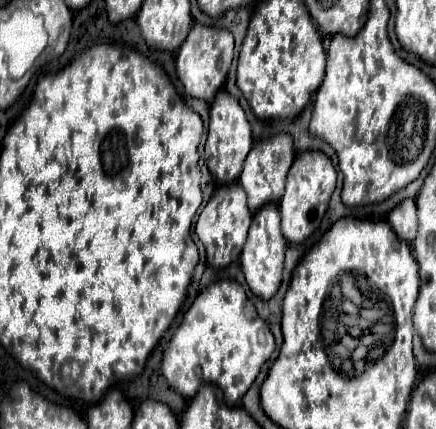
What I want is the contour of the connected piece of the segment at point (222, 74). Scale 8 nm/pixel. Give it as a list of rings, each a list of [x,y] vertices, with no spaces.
[[[193,24],[187,40],[177,54],[177,76],[191,98],[211,104],[215,94],[223,88],[227,72],[233,62],[233,34],[225,28],[211,28],[203,24]]]

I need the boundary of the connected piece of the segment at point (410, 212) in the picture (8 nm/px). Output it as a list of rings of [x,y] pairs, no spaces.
[[[407,198],[403,200],[391,214],[389,214],[389,224],[393,232],[401,238],[411,242],[417,232],[417,206],[415,200]]]

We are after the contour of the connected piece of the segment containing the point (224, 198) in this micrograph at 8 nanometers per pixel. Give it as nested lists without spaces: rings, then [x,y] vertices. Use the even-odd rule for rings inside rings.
[[[237,182],[227,184],[227,186],[219,186],[215,190],[213,198],[203,208],[203,212],[197,220],[197,226],[195,226],[199,240],[205,244],[209,266],[225,268],[241,256],[243,244],[247,240],[247,230],[251,226],[251,218],[253,218],[253,214],[247,208],[247,194],[243,192],[243,188]]]

